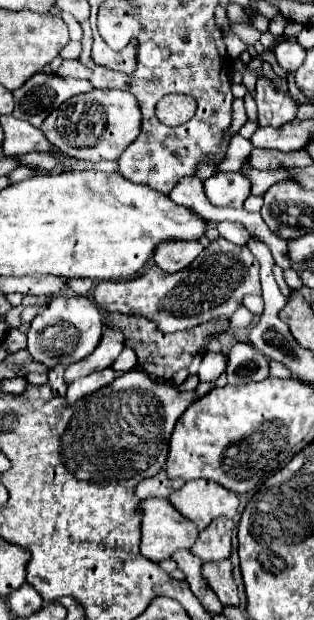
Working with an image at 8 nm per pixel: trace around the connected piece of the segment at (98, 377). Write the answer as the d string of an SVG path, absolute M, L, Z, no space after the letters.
M112 368L94 372L94 374L86 376L86 378L78 378L78 380L74 380L74 382L68 384L68 394L66 394L66 398L68 398L70 404L74 404L78 398L82 398L82 396L86 396L86 394L92 394L92 392L100 390L102 386L110 384L112 380L114 380Z

